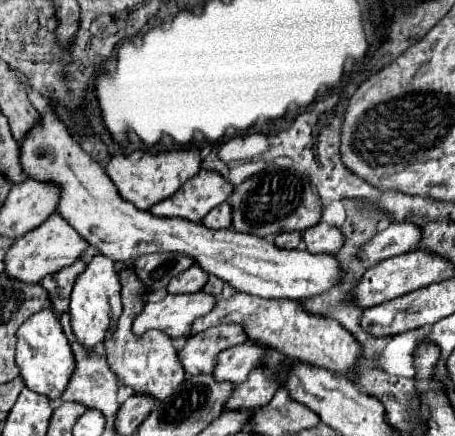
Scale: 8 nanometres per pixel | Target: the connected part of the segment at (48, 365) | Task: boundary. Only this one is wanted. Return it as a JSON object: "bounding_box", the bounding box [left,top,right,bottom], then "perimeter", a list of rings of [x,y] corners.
{"bounding_box":[16,311,74,399],"perimeter":[[[40,311],[34,313],[26,323],[18,329],[18,345],[16,345],[16,357],[20,375],[26,381],[26,387],[46,395],[48,399],[60,399],[66,391],[72,373],[74,373],[74,351],[64,335],[64,329],[60,325],[60,319],[54,311]]]}

